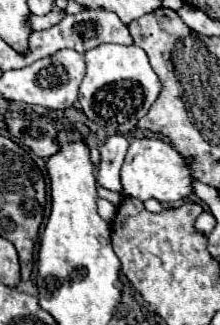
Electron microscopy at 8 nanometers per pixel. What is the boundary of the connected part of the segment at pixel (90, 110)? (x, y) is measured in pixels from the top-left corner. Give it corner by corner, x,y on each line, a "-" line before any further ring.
100,44
84,54
86,76
80,84
80,104
90,122
108,130
108,134
128,134
160,94
160,78
152,70
146,52
136,46

